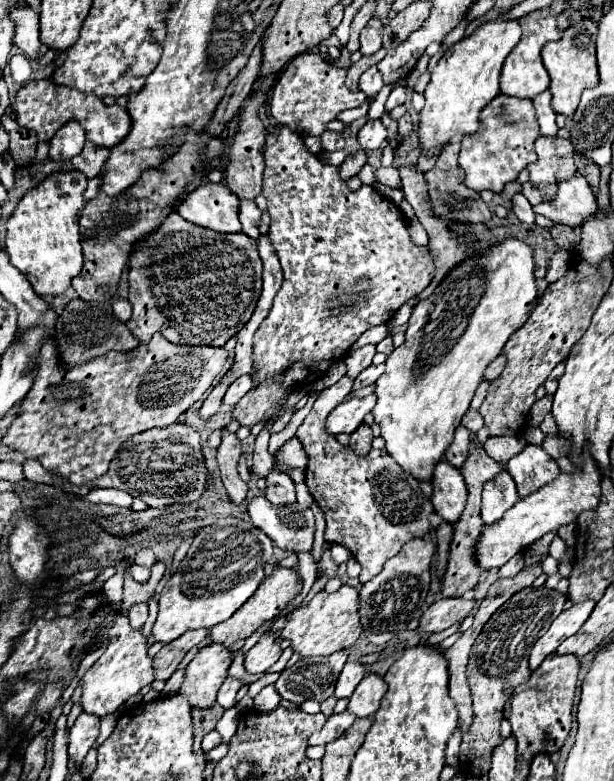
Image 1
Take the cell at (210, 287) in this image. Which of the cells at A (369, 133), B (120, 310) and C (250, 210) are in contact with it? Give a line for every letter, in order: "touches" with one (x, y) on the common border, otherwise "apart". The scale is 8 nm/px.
A: apart
B: touches (131, 309)
C: touches (248, 235)

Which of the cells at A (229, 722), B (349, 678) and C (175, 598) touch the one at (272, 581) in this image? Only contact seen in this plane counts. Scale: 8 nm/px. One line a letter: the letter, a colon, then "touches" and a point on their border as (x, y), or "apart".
A: apart
B: apart
C: touches (239, 607)

